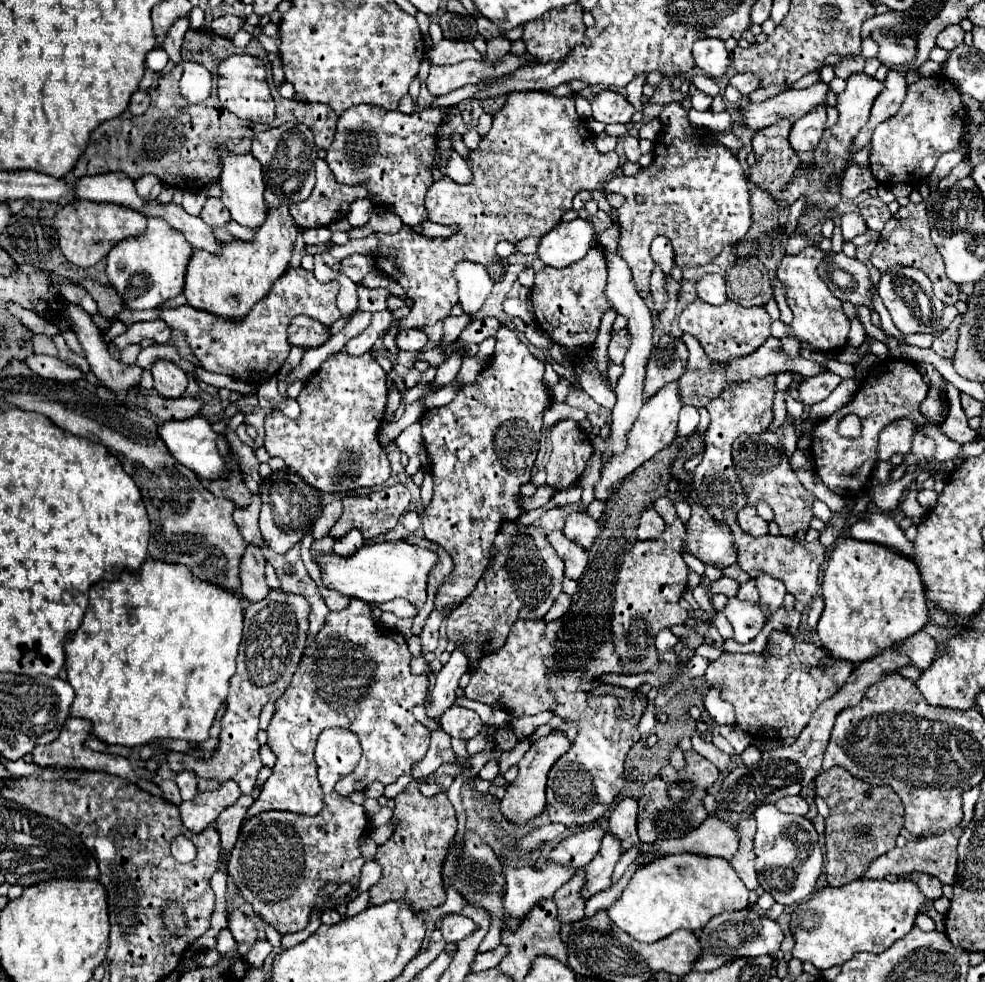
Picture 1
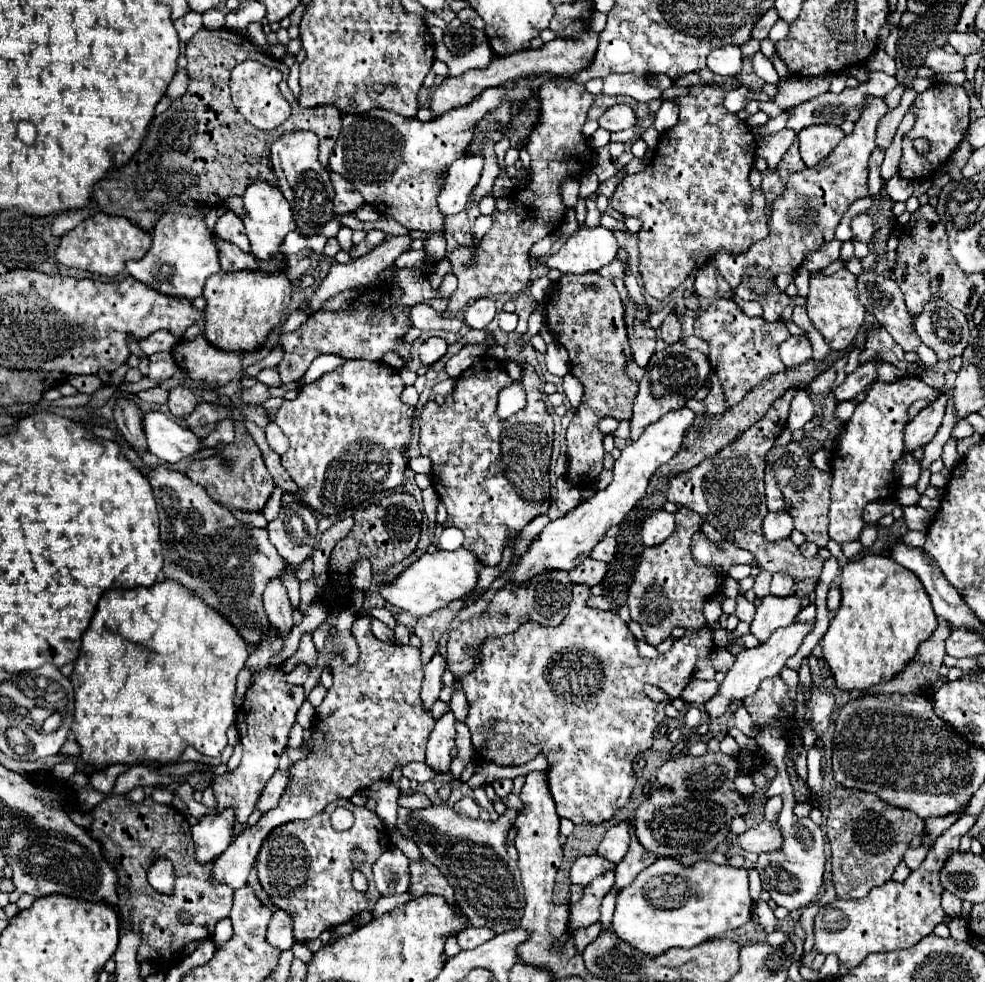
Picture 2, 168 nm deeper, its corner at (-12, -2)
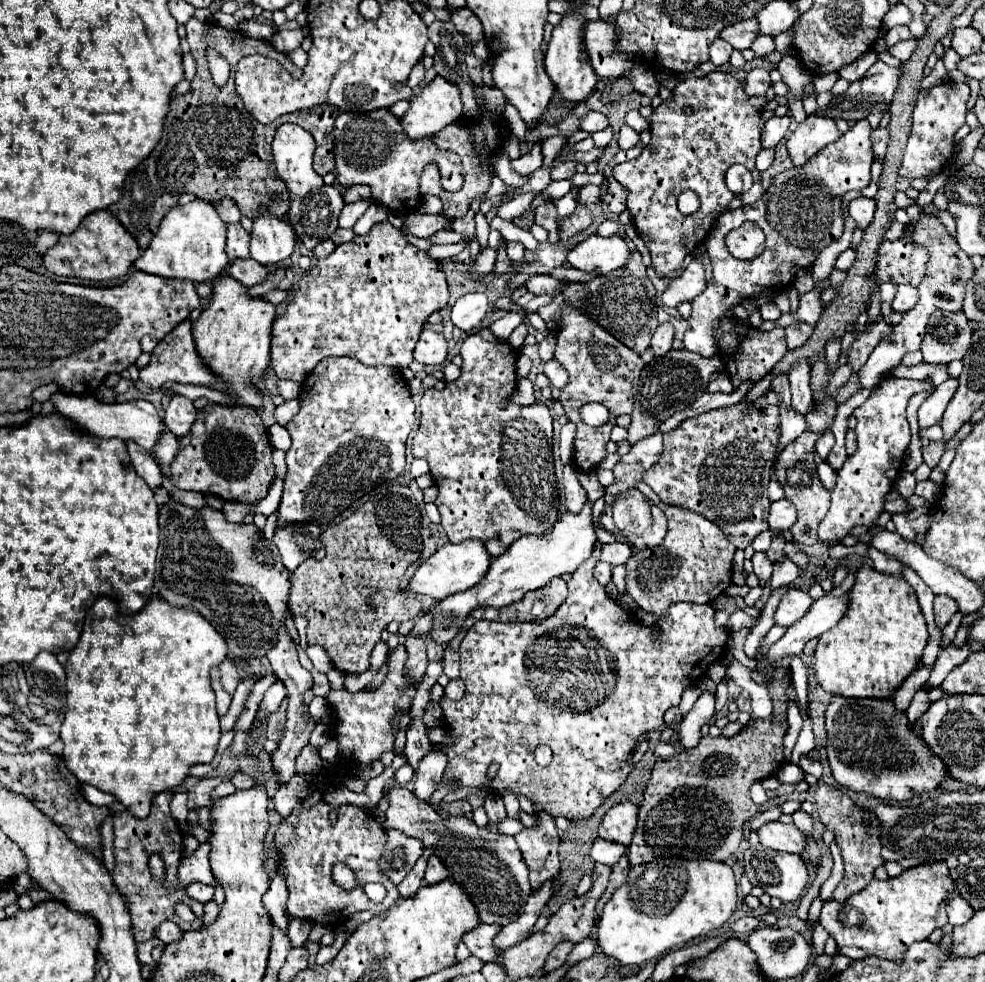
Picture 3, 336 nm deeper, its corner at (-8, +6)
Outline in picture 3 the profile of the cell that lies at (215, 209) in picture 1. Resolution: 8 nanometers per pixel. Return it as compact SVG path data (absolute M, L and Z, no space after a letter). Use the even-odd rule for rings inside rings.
M240 222L236 224L226 224L226 232L228 232L228 244L226 244L226 252L228 258L248 258L248 246L250 246L250 234L242 228Z

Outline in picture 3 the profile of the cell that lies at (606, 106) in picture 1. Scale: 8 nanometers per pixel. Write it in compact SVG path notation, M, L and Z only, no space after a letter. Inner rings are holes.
M588 112L584 118L582 118L582 122L580 122L580 128L582 130L586 130L586 132L598 132L598 130L604 130L604 128L608 128L610 126L610 120L608 120L608 116L606 114L602 114L602 112Z

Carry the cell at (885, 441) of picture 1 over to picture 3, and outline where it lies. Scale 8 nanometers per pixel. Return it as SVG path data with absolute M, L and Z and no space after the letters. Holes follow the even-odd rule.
M946 380L934 388L930 398L918 410L918 426L920 428L930 428L942 420L946 404L954 396L956 388L958 388L958 380Z

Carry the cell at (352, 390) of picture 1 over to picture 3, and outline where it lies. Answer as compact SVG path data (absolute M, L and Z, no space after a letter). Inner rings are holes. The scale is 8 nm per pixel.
M330 356L322 362L318 362L318 366L306 376L306 380L302 382L302 390L300 390L300 412L286 424L288 434L292 436L292 448L286 452L286 464L288 464L288 476L284 480L284 494L282 494L282 502L280 502L280 518L278 518L278 526L282 524L290 524L290 522L314 522L314 524L330 524L336 516L340 516L346 508L350 508L356 500L360 500L366 492L370 492L374 486L394 480L396 476L400 476L404 472L404 450L406 450L406 438L412 430L412 424L416 420L414 416L414 402L412 396L406 388L406 380L402 376L402 372L398 368L390 368L390 366L366 366L354 358L346 358L346 356Z

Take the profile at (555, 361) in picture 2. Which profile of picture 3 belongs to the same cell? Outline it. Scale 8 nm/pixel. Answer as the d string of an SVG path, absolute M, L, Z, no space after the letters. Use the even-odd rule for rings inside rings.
M552 358L544 364L544 374L548 376L552 386L556 386L560 390L566 386L566 368L562 368L562 364L556 358Z

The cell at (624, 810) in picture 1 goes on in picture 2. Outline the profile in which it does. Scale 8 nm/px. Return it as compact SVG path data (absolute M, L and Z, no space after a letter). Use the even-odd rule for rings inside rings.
M634 828L630 832L632 832L630 848L628 848L624 860L616 866L616 878L614 878L614 886L612 886L612 890L616 890L616 892L626 888L644 868L648 868L656 860L656 856L652 856L648 850L644 850L640 846L640 842L634 834Z

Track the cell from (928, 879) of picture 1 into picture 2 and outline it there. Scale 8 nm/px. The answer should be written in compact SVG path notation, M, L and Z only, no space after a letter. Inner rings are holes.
M950 892L942 894L942 908L950 918L958 918L962 914L962 902Z

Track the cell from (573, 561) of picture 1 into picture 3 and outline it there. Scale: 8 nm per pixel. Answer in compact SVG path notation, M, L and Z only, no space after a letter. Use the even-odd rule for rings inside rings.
M596 562L596 566L594 566L594 576L596 576L596 580L604 586L604 584L608 584L608 582L612 580L612 568L610 568L608 564Z

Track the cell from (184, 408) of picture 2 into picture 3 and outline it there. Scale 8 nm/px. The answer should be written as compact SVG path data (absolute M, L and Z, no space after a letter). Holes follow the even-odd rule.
M174 394L164 412L164 422L166 422L168 430L172 434L176 434L178 438L182 438L188 434L194 418L196 418L196 408L194 408L192 400L186 396Z

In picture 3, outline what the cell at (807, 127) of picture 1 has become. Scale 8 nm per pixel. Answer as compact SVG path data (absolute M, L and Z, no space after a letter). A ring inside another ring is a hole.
M818 114L808 116L788 138L788 152L794 166L804 166L818 150L830 142L836 142L838 138L840 132L834 120Z

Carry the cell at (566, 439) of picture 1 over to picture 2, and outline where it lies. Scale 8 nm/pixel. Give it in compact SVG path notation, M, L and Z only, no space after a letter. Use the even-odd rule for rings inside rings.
M596 272L564 274L560 278L560 282L556 284L556 294L546 304L546 318L548 318L548 328L550 328L552 336L566 348L566 352L570 356L570 364L572 364L570 374L584 384L582 404L580 404L576 416L572 418L572 424L568 426L568 434L566 434L568 456L570 456L566 478L576 488L590 488L596 482L598 474L602 472L602 460L604 460L604 446L602 446L604 434L598 430L596 424L604 416L612 416L612 418L618 418L618 420L628 420L632 416L634 396L638 394L638 382L634 378L626 376L626 370L624 370L626 362L632 360L632 350L630 350L630 344L628 344L628 338L626 338L622 300L620 300L612 280L600 278Z

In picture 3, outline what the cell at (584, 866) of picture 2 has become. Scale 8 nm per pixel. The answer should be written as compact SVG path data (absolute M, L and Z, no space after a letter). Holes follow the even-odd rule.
M598 838L592 846L592 852L590 852L590 858L598 864L606 864L606 866L612 866L620 860L620 856L626 852L626 846L622 844L614 844L610 840L602 840Z

